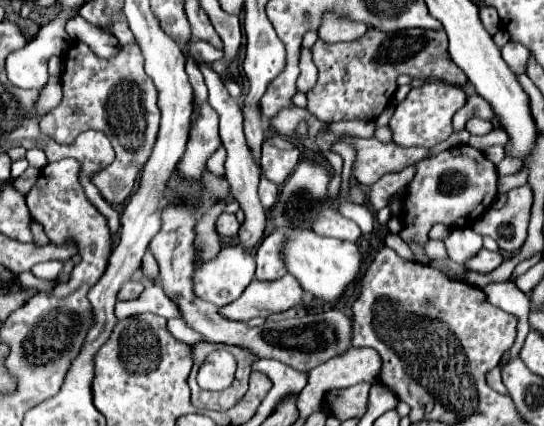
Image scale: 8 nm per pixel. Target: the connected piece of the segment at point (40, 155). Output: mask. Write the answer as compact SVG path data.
M33 147L33 149L27 151L27 161L29 161L29 165L33 165L33 167L37 167L37 169L41 169L41 167L47 165L45 153L43 153L41 149L37 149L37 147Z

